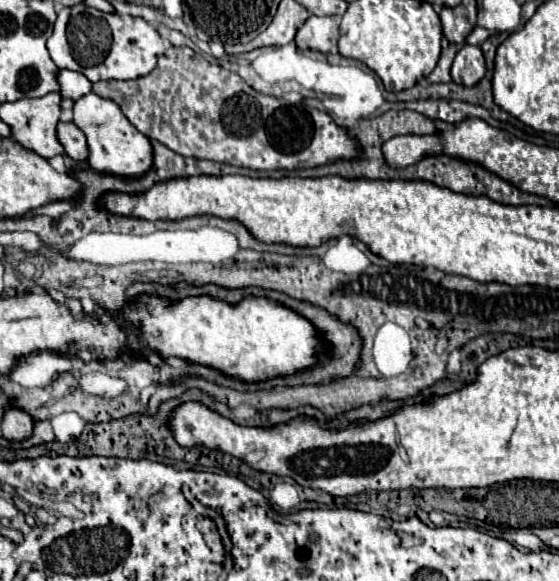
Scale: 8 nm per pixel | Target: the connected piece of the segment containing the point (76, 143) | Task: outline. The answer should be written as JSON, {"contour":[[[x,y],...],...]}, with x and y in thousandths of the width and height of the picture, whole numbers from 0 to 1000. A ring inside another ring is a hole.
{"contour":[[[104,212],[104,239],[114,250],[118,263],[136,277],[154,277],[161,260],[154,246],[154,232],[132,212]]]}

